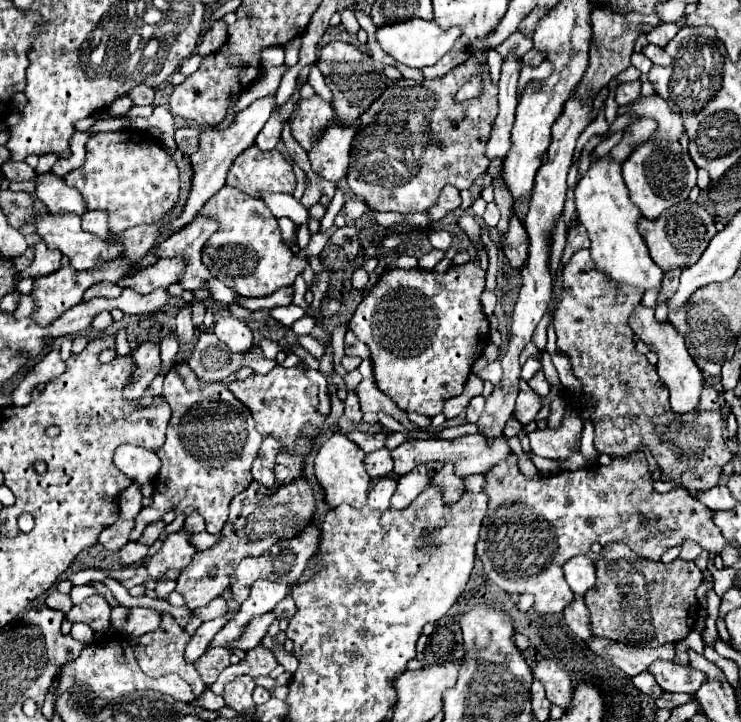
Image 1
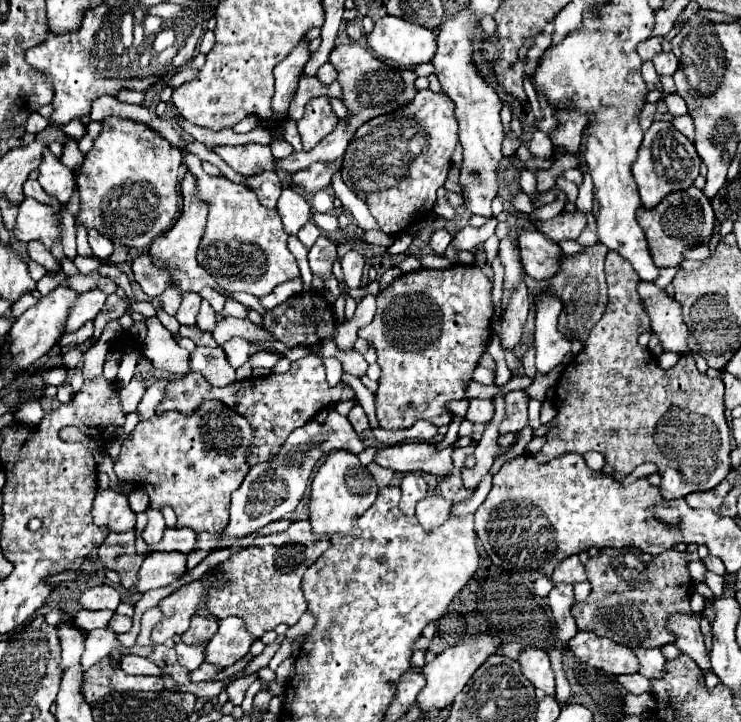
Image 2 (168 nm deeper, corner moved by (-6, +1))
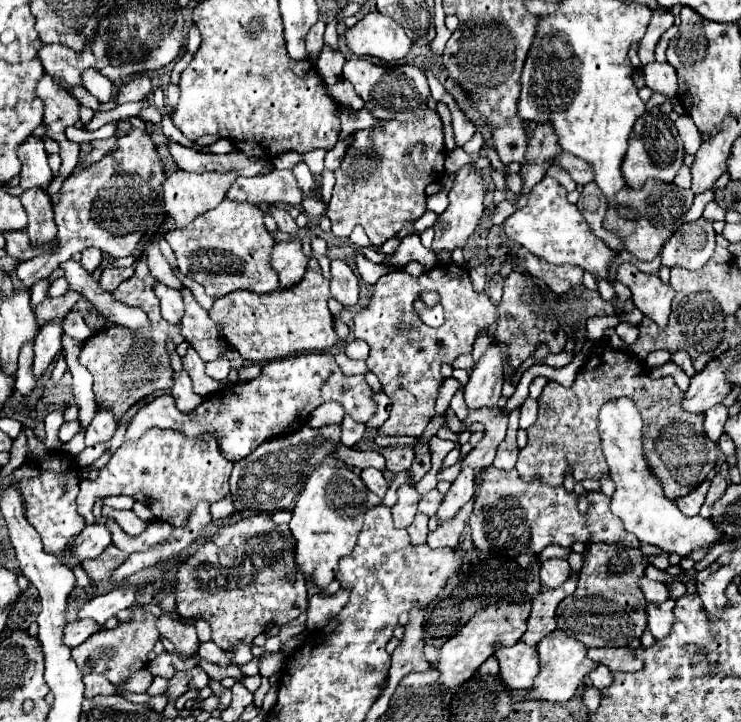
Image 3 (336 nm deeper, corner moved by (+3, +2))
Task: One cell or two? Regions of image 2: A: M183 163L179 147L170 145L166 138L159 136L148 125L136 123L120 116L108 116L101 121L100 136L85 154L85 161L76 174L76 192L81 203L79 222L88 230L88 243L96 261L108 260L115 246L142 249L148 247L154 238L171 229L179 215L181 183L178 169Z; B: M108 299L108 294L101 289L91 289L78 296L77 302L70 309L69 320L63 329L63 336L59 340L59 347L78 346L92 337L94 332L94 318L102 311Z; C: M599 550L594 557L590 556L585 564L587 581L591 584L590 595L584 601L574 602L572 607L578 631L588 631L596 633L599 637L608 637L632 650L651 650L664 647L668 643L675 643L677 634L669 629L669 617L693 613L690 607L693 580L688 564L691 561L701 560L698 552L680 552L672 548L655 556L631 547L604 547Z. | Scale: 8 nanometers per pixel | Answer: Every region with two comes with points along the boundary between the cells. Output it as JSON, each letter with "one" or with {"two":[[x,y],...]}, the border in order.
{"A":{"two":[[88,230],[92,227],[95,228],[115,245]]},"B":{"two":[[92,320],[88,320],[71,332],[63,334]]},"C":"one"}

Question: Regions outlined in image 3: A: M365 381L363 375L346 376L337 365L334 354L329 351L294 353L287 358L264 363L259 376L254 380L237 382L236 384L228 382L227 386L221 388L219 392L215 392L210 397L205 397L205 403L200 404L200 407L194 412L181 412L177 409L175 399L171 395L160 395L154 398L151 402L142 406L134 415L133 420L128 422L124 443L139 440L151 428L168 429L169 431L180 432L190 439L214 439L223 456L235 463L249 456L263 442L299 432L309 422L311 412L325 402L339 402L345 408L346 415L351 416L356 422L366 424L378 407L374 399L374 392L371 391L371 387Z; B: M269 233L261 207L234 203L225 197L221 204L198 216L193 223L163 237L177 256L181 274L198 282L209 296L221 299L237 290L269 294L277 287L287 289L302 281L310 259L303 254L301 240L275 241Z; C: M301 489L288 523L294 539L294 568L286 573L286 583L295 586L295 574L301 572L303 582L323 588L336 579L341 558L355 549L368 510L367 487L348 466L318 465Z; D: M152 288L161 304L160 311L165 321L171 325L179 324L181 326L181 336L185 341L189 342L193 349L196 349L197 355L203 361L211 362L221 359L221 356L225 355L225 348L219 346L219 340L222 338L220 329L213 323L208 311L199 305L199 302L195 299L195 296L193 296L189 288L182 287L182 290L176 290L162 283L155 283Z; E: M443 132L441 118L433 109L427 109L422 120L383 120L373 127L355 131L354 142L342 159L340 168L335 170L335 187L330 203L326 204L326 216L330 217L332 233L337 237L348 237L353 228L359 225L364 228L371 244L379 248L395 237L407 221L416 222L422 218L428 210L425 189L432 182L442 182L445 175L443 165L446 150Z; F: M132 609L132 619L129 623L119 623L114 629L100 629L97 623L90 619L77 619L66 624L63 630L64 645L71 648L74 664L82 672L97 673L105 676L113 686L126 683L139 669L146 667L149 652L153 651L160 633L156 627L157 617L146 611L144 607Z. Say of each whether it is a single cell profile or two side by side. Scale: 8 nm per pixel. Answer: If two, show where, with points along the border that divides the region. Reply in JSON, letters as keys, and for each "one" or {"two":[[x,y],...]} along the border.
{"A":"one","B":{"two":[[276,241],[269,251],[269,263],[278,276],[279,286]]},"C":"one","D":{"two":[[180,290],[183,311],[179,323]]},"E":"one","F":{"two":[[100,630],[85,639],[71,648]]}}

